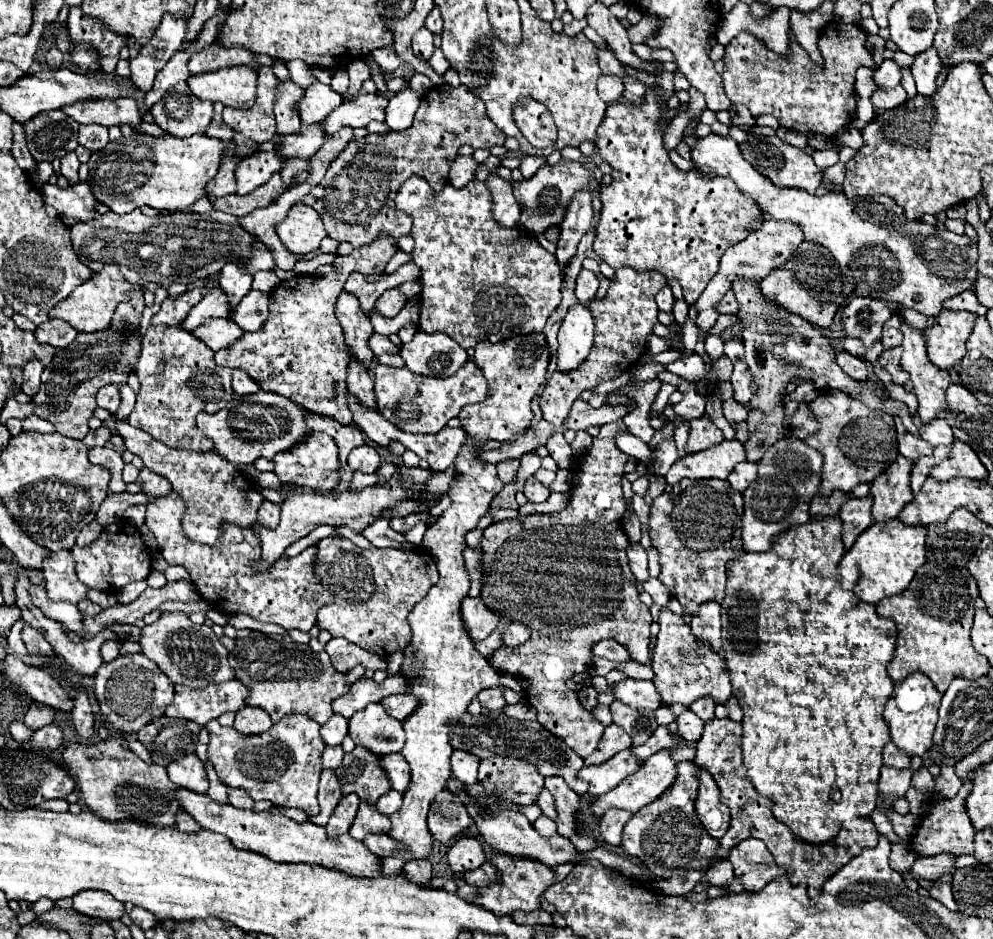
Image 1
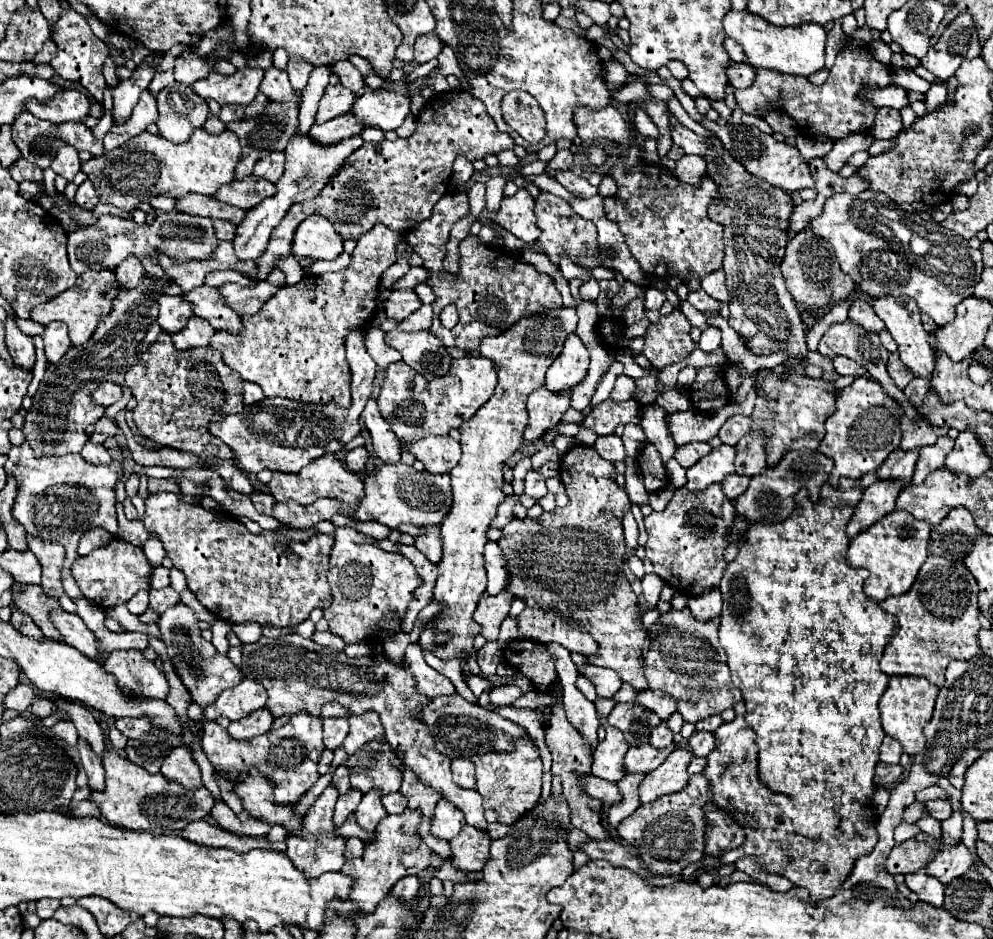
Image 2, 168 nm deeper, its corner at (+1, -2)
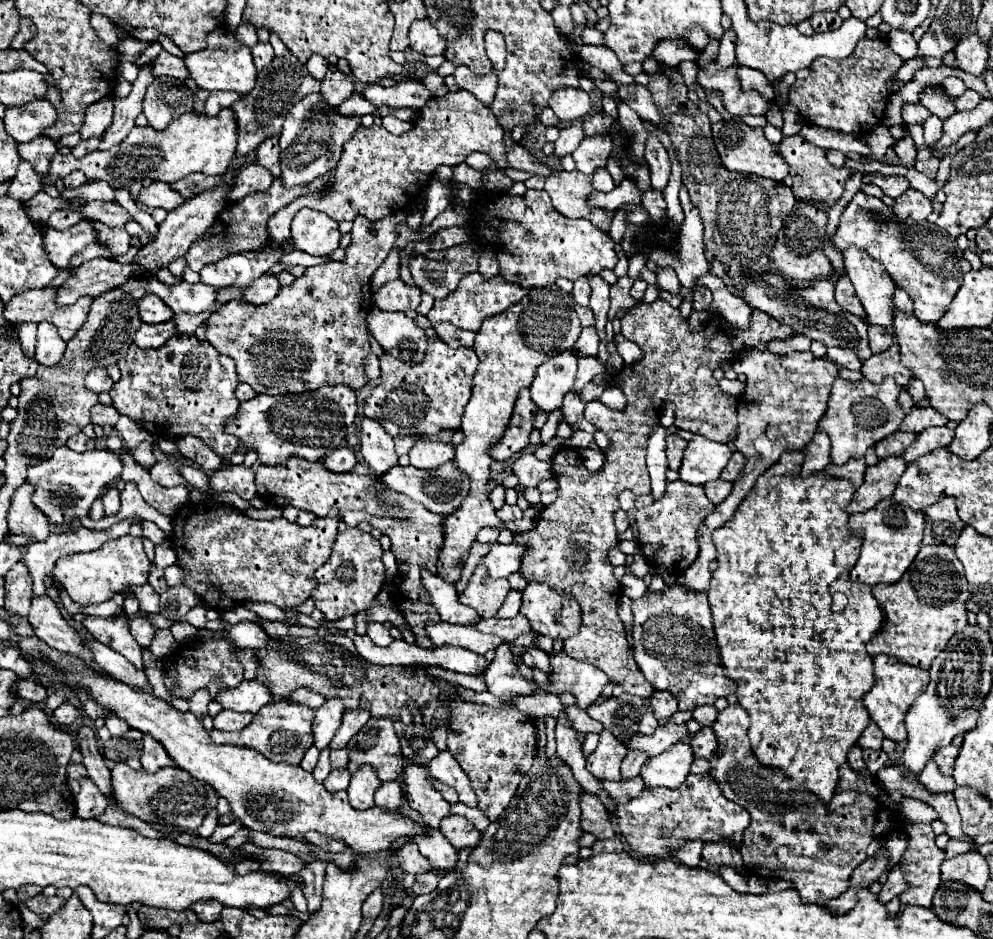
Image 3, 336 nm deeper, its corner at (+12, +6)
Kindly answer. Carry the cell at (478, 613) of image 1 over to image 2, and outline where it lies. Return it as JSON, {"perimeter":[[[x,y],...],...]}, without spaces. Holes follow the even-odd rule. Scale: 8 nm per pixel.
{"perimeter":[[[503,590],[499,596],[489,596],[489,594],[481,596],[481,600],[473,612],[473,620],[483,628],[481,634],[485,640],[489,640],[489,642],[497,640],[499,626],[505,620],[505,616],[509,614],[511,602],[513,602],[513,594],[509,590]]]}

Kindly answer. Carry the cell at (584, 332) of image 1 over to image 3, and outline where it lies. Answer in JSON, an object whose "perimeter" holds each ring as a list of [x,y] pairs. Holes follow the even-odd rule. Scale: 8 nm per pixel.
{"perimeter":[[[572,350],[560,352],[546,360],[534,376],[534,382],[530,386],[532,400],[540,410],[554,412],[562,406],[562,398],[566,392],[572,390],[576,380],[578,360]]]}

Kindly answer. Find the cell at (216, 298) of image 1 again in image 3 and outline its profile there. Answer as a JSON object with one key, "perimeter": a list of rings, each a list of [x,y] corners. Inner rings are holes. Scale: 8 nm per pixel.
{"perimeter":[[[264,274],[250,286],[250,304],[268,304],[278,294],[280,284],[276,276]]]}

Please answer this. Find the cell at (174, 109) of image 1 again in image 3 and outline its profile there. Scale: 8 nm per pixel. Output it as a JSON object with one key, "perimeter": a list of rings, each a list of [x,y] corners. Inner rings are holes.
{"perimeter":[[[156,76],[144,98],[144,116],[154,130],[164,130],[174,118],[192,112],[192,92],[184,82],[170,76]]]}

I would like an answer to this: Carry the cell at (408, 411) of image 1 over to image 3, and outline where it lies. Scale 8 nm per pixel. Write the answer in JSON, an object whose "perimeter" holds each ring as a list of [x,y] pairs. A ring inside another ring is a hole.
{"perimeter":[[[438,336],[428,338],[426,358],[418,366],[406,366],[394,356],[380,356],[380,384],[364,402],[364,414],[382,424],[390,436],[422,436],[440,434],[442,430],[456,430],[464,406],[470,400],[472,380],[478,368],[474,348],[450,348]]]}

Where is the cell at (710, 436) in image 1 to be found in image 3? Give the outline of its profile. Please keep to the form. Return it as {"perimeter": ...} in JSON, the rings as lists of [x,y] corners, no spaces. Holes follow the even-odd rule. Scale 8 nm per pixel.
{"perimeter":[[[670,434],[668,436],[668,448],[666,448],[666,454],[668,454],[668,468],[670,470],[676,470],[680,468],[682,464],[682,456],[684,456],[684,450],[688,446],[688,440],[680,438],[678,434]]]}

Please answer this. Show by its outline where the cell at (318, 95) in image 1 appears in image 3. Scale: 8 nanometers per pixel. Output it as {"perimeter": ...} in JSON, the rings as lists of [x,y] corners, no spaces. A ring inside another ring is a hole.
{"perimeter":[[[328,72],[326,78],[322,80],[322,92],[320,92],[320,96],[332,108],[340,106],[346,98],[350,98],[352,92],[354,92],[352,78],[346,76],[346,74],[342,74],[342,72]]]}

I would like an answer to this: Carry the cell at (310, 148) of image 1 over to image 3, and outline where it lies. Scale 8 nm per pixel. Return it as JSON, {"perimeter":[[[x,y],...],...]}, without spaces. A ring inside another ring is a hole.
{"perimeter":[[[354,92],[348,100],[344,100],[344,104],[336,108],[336,112],[340,112],[340,116],[364,116],[374,114],[376,108],[372,108],[372,104],[360,92]]]}

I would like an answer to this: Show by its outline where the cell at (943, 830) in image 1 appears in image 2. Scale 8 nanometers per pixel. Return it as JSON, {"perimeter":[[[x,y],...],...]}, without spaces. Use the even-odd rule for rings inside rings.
{"perimeter":[[[921,832],[915,838],[895,844],[891,854],[885,860],[885,870],[889,874],[907,874],[907,872],[917,872],[919,868],[923,868],[927,862],[931,862],[935,858],[935,850],[931,848],[931,838]]]}

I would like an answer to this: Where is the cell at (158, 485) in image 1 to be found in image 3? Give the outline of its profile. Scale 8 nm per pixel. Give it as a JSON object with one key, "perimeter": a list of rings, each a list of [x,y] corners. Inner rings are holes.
{"perimeter":[[[156,462],[150,468],[150,476],[160,486],[168,486],[168,488],[170,486],[178,486],[178,484],[186,484],[186,480],[182,478],[180,470],[172,462]]]}

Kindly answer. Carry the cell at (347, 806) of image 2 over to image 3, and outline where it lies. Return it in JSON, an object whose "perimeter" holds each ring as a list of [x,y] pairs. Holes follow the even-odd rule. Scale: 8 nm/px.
{"perimeter":[[[332,770],[330,776],[326,778],[324,782],[324,788],[330,792],[330,794],[336,794],[340,790],[346,790],[350,784],[350,774],[348,770]]]}

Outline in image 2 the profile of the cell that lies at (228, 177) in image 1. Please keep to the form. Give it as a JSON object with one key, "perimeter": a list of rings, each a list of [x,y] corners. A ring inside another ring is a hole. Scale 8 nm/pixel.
{"perimeter":[[[269,100],[267,108],[255,118],[255,120],[237,120],[227,124],[229,130],[235,130],[237,138],[243,146],[243,158],[237,166],[235,180],[241,180],[241,176],[249,176],[253,172],[253,164],[261,156],[269,156],[273,150],[285,150],[291,136],[297,132],[297,114],[299,114],[299,102],[297,100]],[[255,142],[255,144],[253,144]]]}

